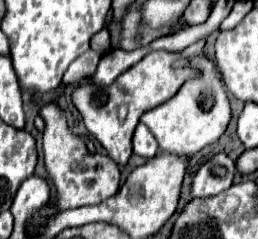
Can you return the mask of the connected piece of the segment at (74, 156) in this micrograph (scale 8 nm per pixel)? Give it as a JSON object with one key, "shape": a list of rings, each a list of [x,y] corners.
{"shape":[[[48,102],[40,106],[40,116],[46,124],[44,128],[44,160],[46,170],[56,186],[56,204],[60,210],[98,204],[110,196],[114,196],[120,188],[120,170],[114,160],[102,154],[88,154],[86,144],[68,128],[64,112],[58,104]]]}

